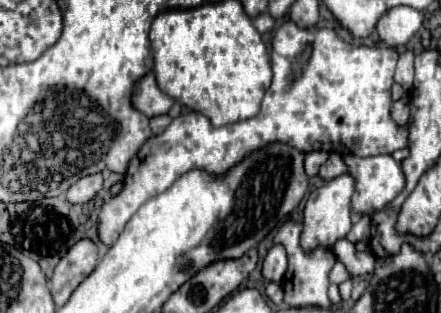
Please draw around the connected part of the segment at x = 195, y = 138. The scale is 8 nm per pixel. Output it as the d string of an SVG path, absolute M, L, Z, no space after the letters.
M294 21L282 23L272 39L270 63L274 75L270 87L264 93L260 113L256 117L228 123L222 127L214 127L210 119L198 111L188 111L172 119L170 125L160 135L152 135L142 145L138 155L130 161L130 167L124 177L124 189L102 205L100 223L98 223L100 239L106 245L112 245L126 227L126 223L132 219L132 215L140 209L140 205L166 191L186 171L204 169L208 173L224 173L254 149L260 149L274 141L288 143L302 153L336 151L340 155L358 155L358 157L392 153L396 149L408 147L408 127L400 127L398 123L394 123L390 115L392 109L390 87L394 83L392 75L396 61L398 53L390 47L374 49L366 45L354 45L340 39L334 29L300 29Z

